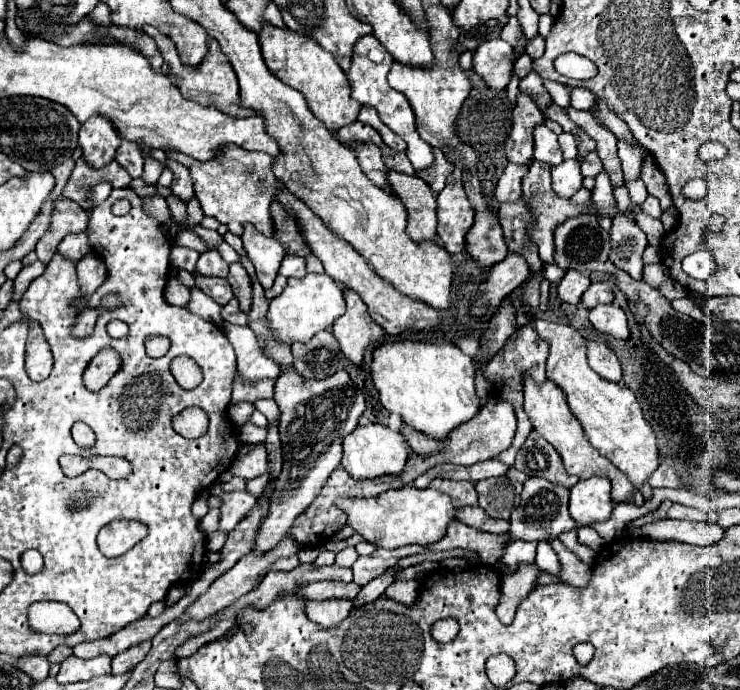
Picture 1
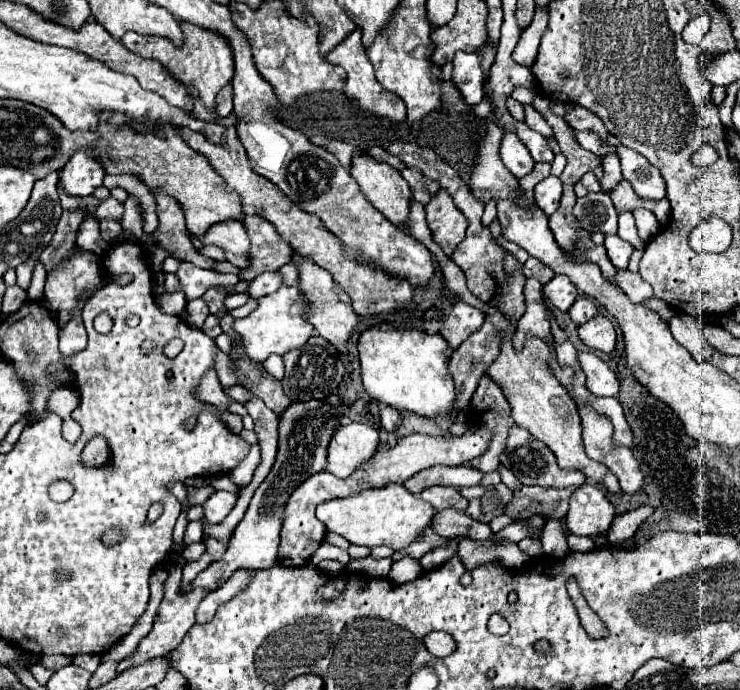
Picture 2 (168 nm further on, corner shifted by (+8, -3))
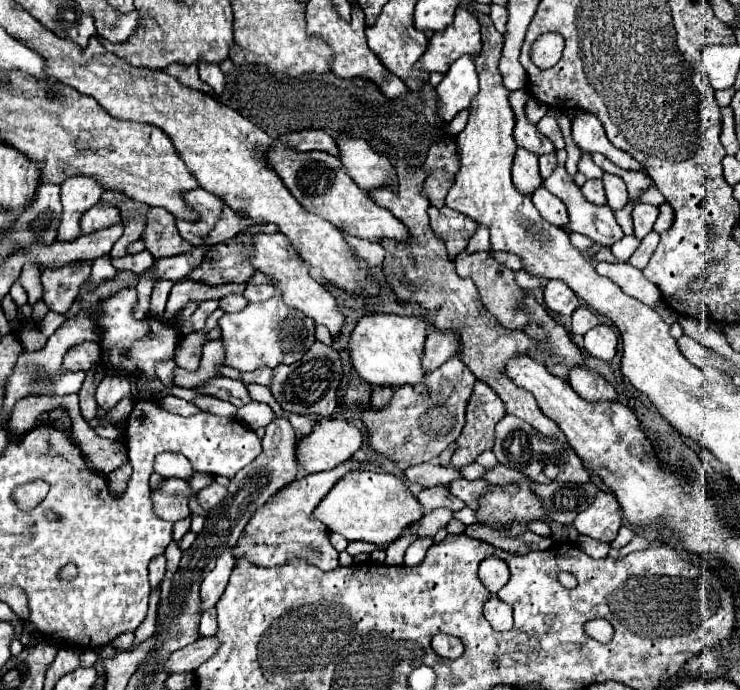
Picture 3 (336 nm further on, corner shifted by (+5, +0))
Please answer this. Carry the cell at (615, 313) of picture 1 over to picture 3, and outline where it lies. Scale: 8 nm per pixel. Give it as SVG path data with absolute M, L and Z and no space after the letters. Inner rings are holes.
M597 325L593 329L589 329L583 335L583 347L587 349L587 353L599 357L599 359L613 359L615 357L615 349L617 349L617 333L613 331L611 325Z

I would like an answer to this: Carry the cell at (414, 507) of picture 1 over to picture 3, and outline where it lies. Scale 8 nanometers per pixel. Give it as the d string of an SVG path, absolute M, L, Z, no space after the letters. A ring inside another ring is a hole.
M353 471L335 483L311 517L323 521L329 531L341 533L347 541L365 541L387 547L397 541L411 523L423 517L423 507L399 477L379 471Z

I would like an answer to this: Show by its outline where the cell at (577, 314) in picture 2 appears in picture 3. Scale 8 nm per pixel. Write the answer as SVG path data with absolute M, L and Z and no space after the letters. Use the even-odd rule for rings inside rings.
M577 307L571 315L571 331L575 335L585 335L591 327L595 327L599 323L597 315L589 309L589 307Z

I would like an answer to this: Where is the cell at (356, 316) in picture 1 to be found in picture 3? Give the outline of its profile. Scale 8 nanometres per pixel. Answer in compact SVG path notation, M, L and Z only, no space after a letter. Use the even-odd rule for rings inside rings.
M271 233L271 235L257 235L253 239L253 243L255 243L253 267L257 267L257 271L267 273L275 281L279 281L283 301L289 307L293 307L293 309L305 313L307 317L311 317L317 325L325 325L329 329L331 337L335 339L339 335L339 331L343 329L343 325L345 325L345 315L341 313L341 309L337 305L337 299L331 295L331 291L323 283L315 281L309 275L307 263L297 255L297 251L289 243L289 239L285 235L281 235L281 233Z

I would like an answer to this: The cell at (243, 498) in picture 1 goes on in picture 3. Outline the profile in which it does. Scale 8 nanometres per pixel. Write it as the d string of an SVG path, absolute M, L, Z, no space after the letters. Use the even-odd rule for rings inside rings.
M211 483L209 487L199 491L197 501L201 503L203 509L213 509L213 507L217 507L217 503L221 503L221 499L225 499L225 495L229 495L227 487L221 487L219 483Z

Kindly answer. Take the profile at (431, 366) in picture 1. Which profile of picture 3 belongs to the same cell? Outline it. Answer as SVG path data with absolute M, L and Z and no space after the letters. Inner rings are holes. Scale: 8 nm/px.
M373 313L361 317L355 325L349 347L355 371L377 387L403 387L423 383L427 371L421 363L427 339L427 321L419 317L403 317L393 313Z

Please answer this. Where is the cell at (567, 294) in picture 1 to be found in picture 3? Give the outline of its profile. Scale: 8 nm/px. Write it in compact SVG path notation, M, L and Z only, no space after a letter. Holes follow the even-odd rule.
M553 279L545 285L545 305L559 315L571 315L577 309L577 295L565 283Z

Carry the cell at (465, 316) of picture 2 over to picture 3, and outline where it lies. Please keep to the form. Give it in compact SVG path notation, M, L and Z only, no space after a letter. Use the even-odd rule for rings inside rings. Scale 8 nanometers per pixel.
M429 329L427 341L425 341L425 355L423 355L423 367L427 371L437 369L443 365L451 355L455 355L461 349L457 331L441 331L441 329Z

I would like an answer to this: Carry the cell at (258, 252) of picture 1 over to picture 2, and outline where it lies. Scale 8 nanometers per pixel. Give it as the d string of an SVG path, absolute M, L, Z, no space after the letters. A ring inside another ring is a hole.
M226 220L218 222L218 226L212 226L200 242L204 246L218 246L224 250L224 256L230 264L238 268L246 268L246 250L250 250L250 238L242 226L240 220Z

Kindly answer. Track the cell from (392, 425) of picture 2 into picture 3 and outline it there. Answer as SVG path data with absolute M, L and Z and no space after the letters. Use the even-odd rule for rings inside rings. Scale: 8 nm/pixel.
M375 387L373 395L371 395L371 405L377 409L383 409L389 403L391 395L393 395L391 387Z

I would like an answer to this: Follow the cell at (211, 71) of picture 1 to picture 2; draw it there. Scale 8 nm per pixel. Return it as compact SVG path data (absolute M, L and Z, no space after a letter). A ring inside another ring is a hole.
M180 22L182 34L184 34L184 44L176 46L172 40L162 38L162 36L138 36L138 34L124 34L122 44L126 50L142 56L142 58L152 58L158 60L162 66L170 66L170 72L188 86L192 100L194 100L194 114L200 120L214 122L218 118L214 106L216 106L216 94L232 80L232 70L234 70L234 60L232 60L232 50L226 38L222 34L214 34L212 30L206 30L202 26L186 24ZM196 90L196 96L194 96Z

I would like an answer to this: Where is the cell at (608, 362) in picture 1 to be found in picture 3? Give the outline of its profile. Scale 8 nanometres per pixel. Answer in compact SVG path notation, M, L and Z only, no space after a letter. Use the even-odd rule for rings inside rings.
M585 365L573 367L573 371L569 373L569 383L575 389L575 393L579 397L583 397L585 401L613 401L613 399L617 399L615 387L605 377L597 375L595 371L591 371Z

